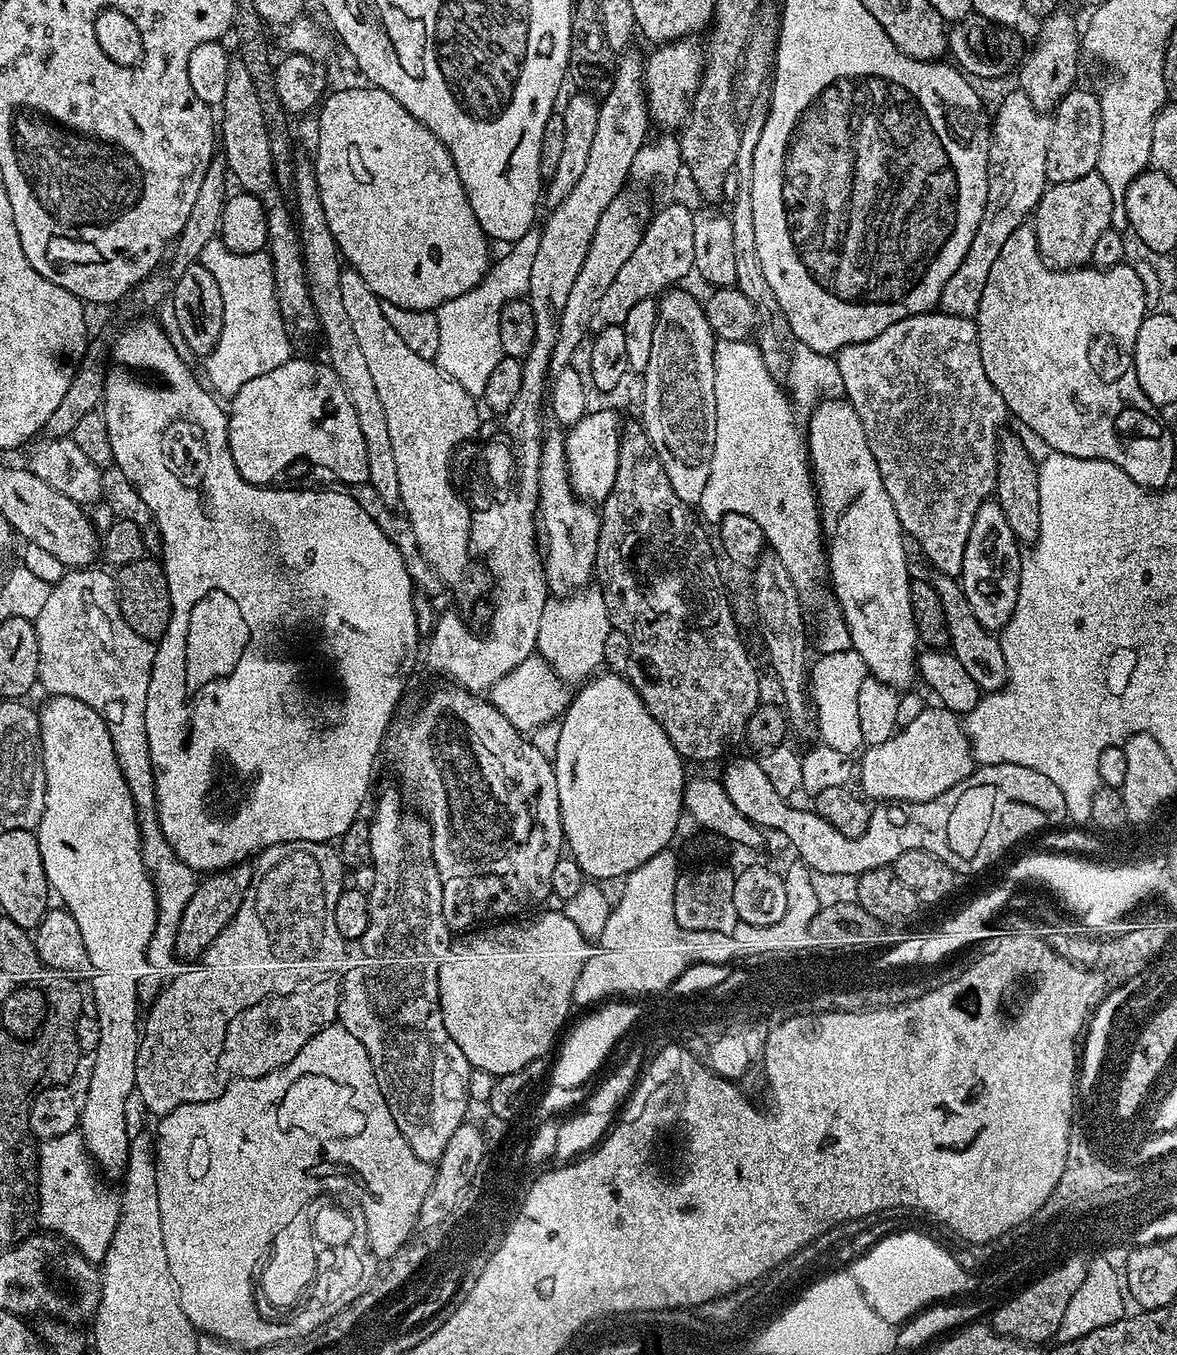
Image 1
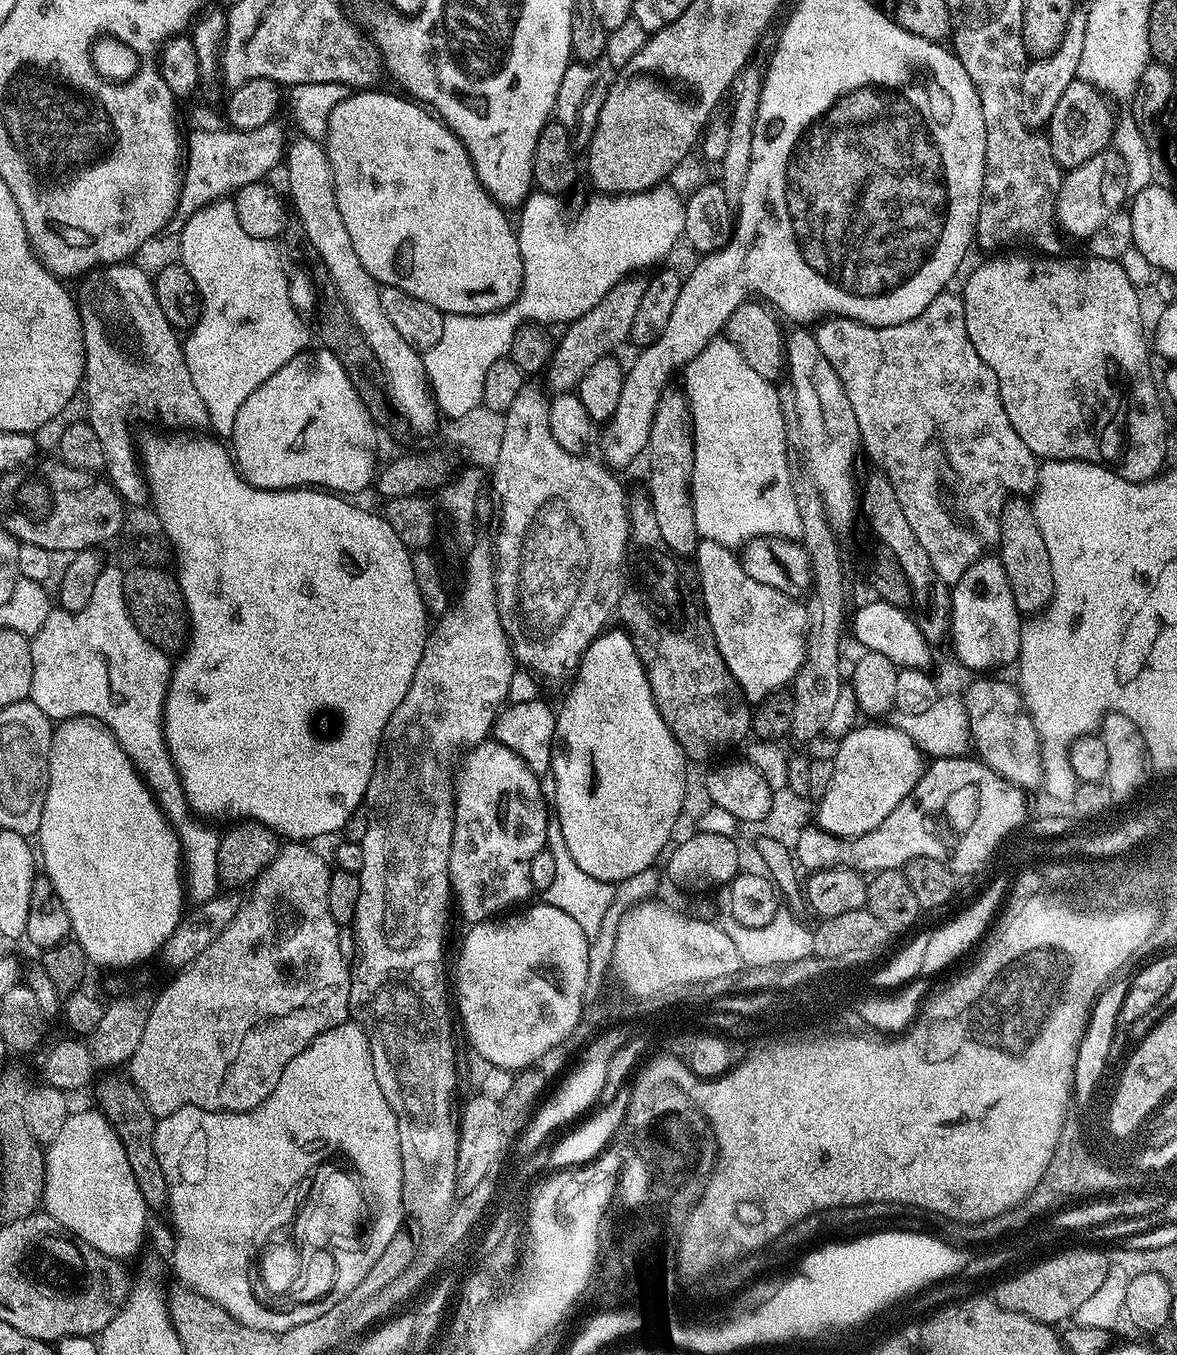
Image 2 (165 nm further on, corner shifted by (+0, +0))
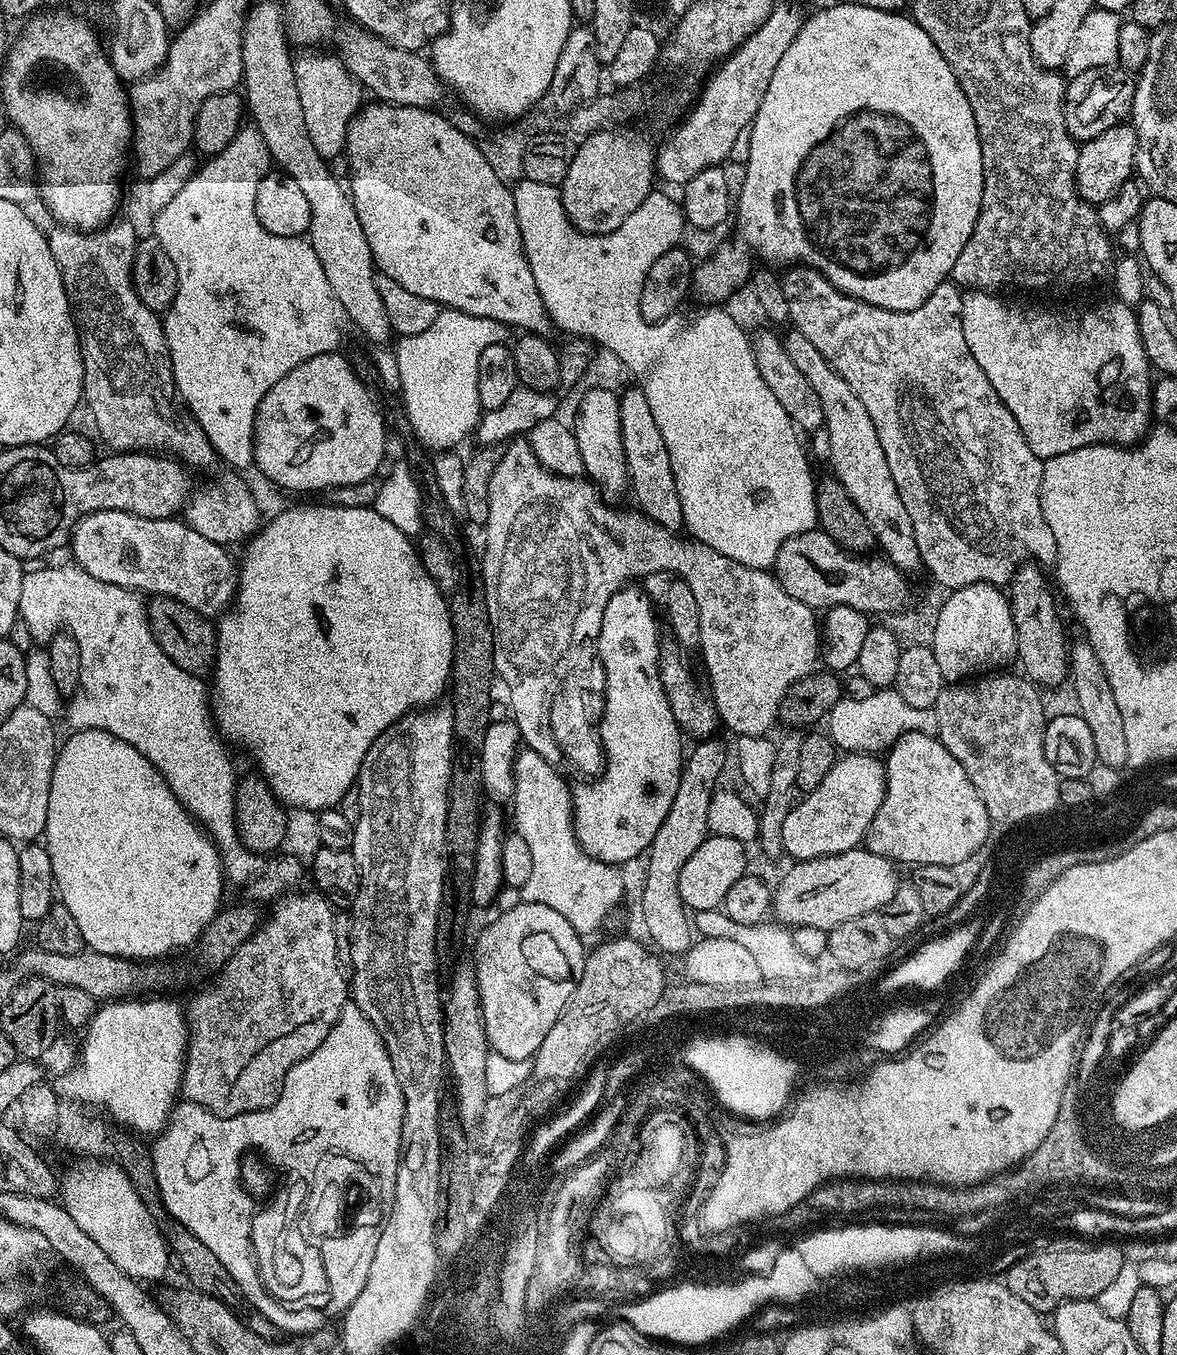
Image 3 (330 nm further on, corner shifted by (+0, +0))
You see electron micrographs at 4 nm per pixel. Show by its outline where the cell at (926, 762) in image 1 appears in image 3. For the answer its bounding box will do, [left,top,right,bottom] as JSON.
[780,752,886,862]

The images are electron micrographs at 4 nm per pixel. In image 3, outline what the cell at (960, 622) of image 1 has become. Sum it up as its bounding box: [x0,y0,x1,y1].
[783,330,921,574]

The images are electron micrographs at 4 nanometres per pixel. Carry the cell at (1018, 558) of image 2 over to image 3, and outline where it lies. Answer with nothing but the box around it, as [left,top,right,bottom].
[1006,562,1070,689]

